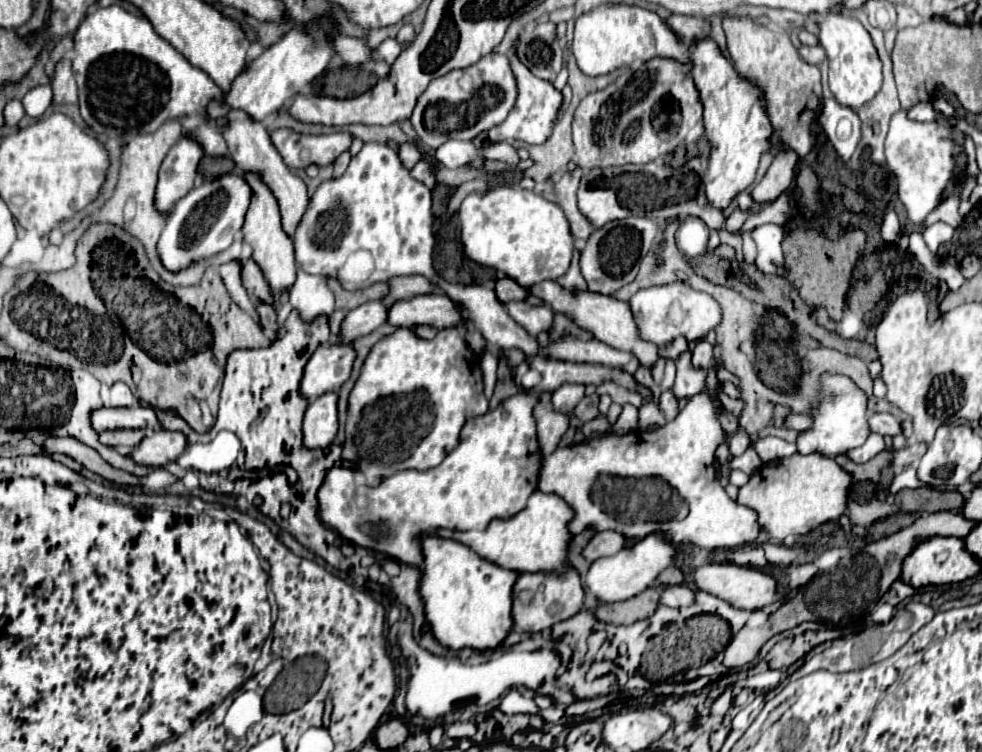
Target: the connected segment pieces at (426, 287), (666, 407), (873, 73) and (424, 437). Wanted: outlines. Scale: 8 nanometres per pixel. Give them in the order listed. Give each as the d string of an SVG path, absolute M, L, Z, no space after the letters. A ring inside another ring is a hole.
M412 275L394 277L394 279L388 279L386 283L388 283L388 293L384 299L390 299L390 303L436 291L436 287L426 277L412 277Z
M668 389L668 391L664 391L662 395L660 395L660 399L658 399L658 403L660 403L660 409L662 409L662 413L668 417L668 419L674 419L676 415L678 415L678 399L674 397L674 393Z
M824 13L814 15L814 23L820 27L820 45L826 51L830 61L830 89L836 95L838 103L850 109L862 107L870 101L882 87L882 61L872 43L870 33L860 21L850 15Z
M398 327L394 333L382 337L368 353L364 365L362 365L362 371L360 371L360 377L356 379L352 391L350 391L350 397L348 397L348 419L346 419L346 439L342 443L342 459L346 461L352 461L366 477L366 485L368 487L374 487L378 483L382 483L382 479L386 479L386 475L392 475L396 471L402 471L402 469L416 469L416 471L426 471L430 467L436 467L438 463L442 463L442 459L458 445L458 439L460 439L460 431L464 427L464 423L468 419L474 419L478 415L484 415L488 411L488 399L484 397L484 385L482 385L482 369L480 369L480 359L476 357L476 353L468 347L468 343L464 341L462 337L462 329L460 327L450 327L450 329L442 329L438 331L438 335L434 339L422 339L418 335L414 335L414 331L410 331L408 327ZM406 395L414 395L414 405L410 405L408 409L412 411L410 415L400 415L398 413L398 405L400 405L400 397L402 399L408 399Z

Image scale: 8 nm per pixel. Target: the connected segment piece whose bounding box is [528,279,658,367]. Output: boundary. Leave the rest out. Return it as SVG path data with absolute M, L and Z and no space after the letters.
M550 279L536 283L534 287L528 287L528 293L540 297L546 305L552 307L552 311L566 315L578 327L590 331L594 337L598 337L598 341L608 343L608 345L622 349L622 351L632 351L640 359L642 365L646 363L646 365L652 367L656 363L656 359L658 359L656 345L650 343L650 341L642 341L638 337L638 329L636 329L636 323L632 319L630 305L626 301L618 301L614 297L598 295L598 293L592 293L592 291L570 291L570 289L564 289L556 281L550 281Z

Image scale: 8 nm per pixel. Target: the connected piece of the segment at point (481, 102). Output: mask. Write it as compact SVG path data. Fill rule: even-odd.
M490 53L482 57L478 63L454 69L434 81L422 91L418 103L410 115L410 123L418 133L422 143L438 149L448 139L472 141L478 133L502 123L516 101L516 79L510 69L510 61L506 55Z

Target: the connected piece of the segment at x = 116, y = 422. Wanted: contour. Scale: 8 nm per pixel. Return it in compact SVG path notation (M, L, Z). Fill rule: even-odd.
M102 407L92 413L92 427L98 433L106 429L158 429L160 421L154 407Z

